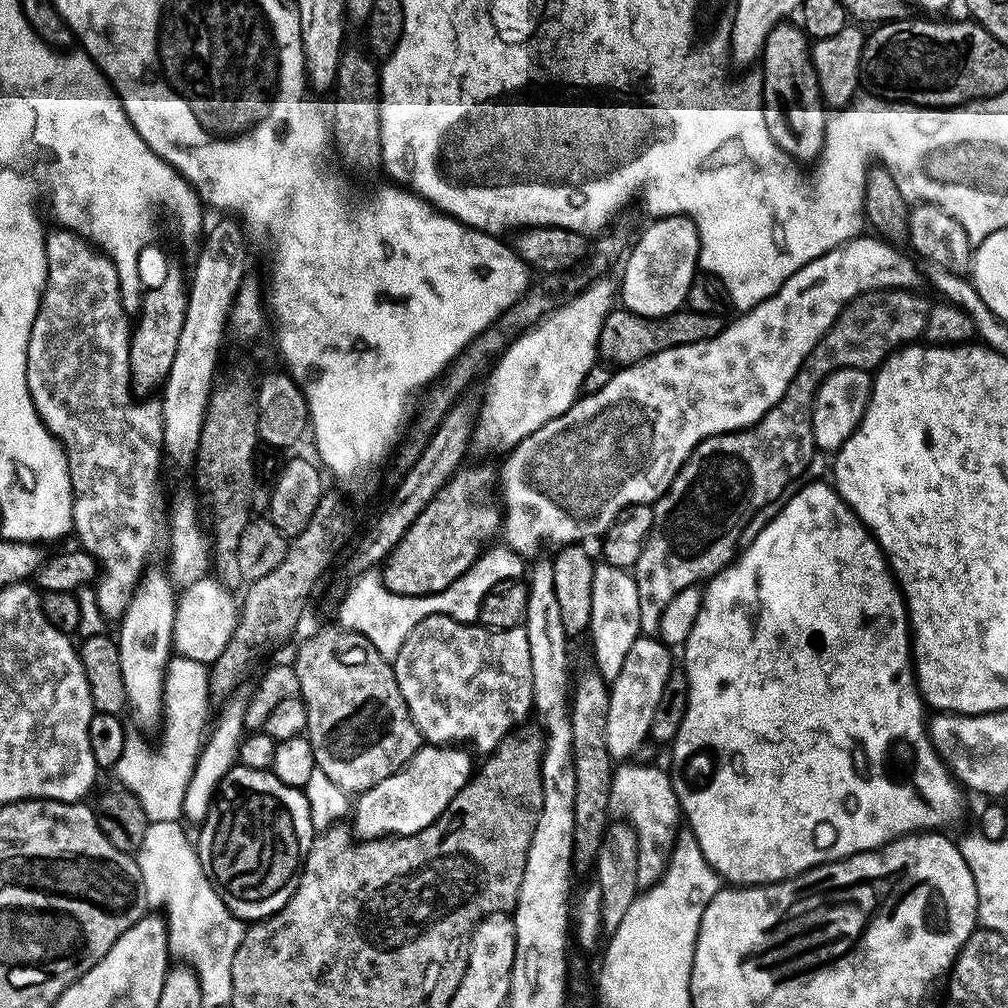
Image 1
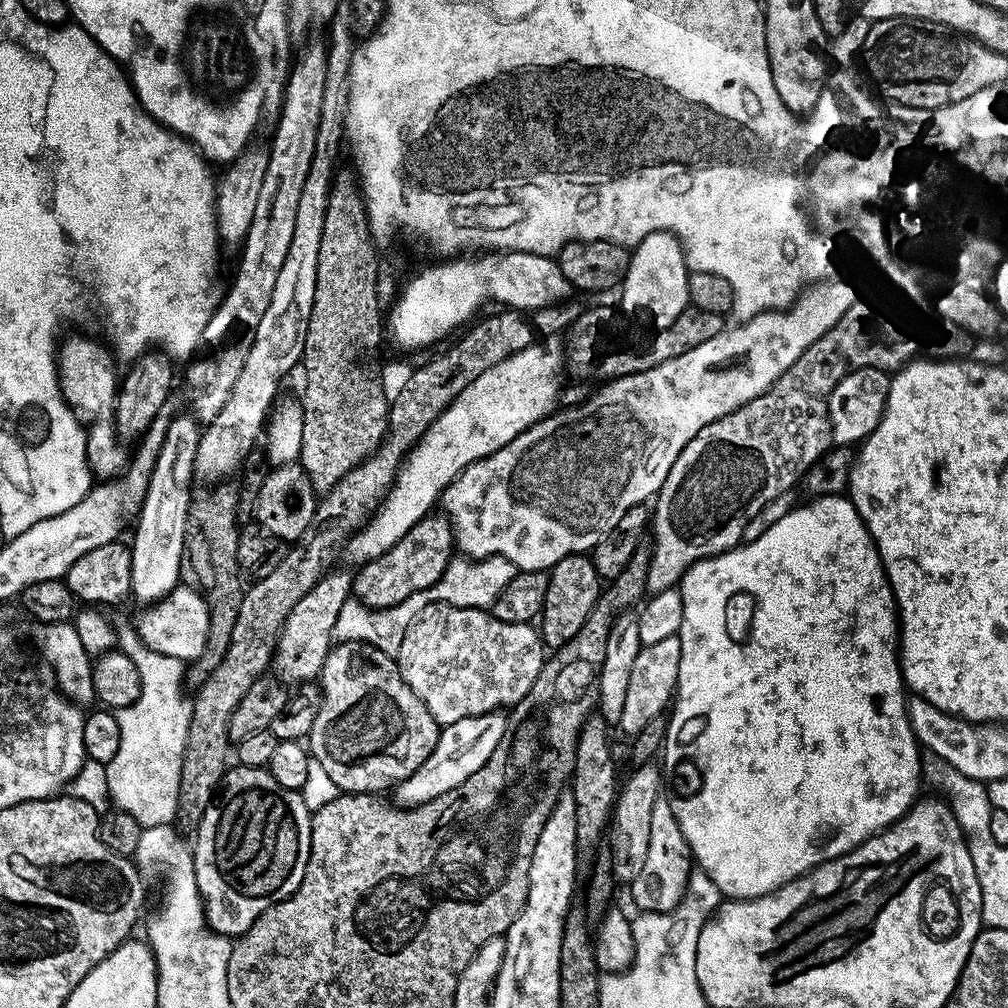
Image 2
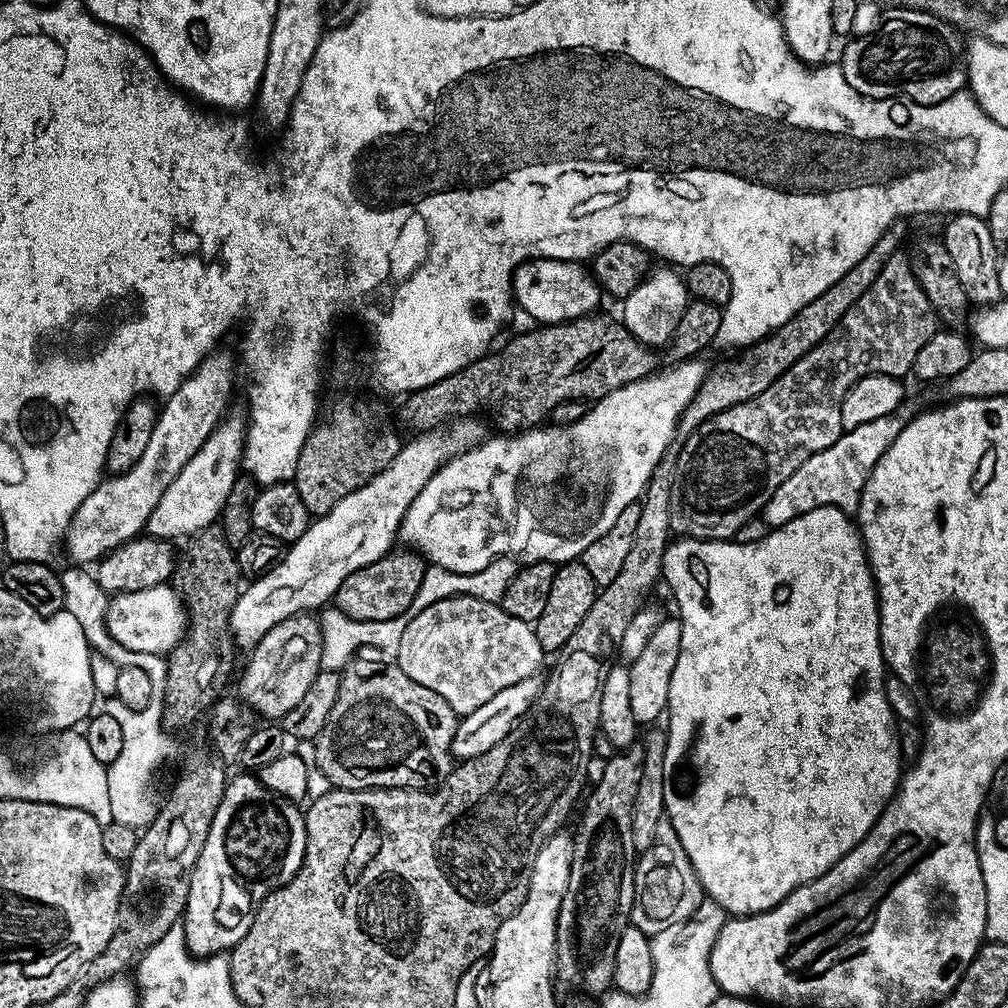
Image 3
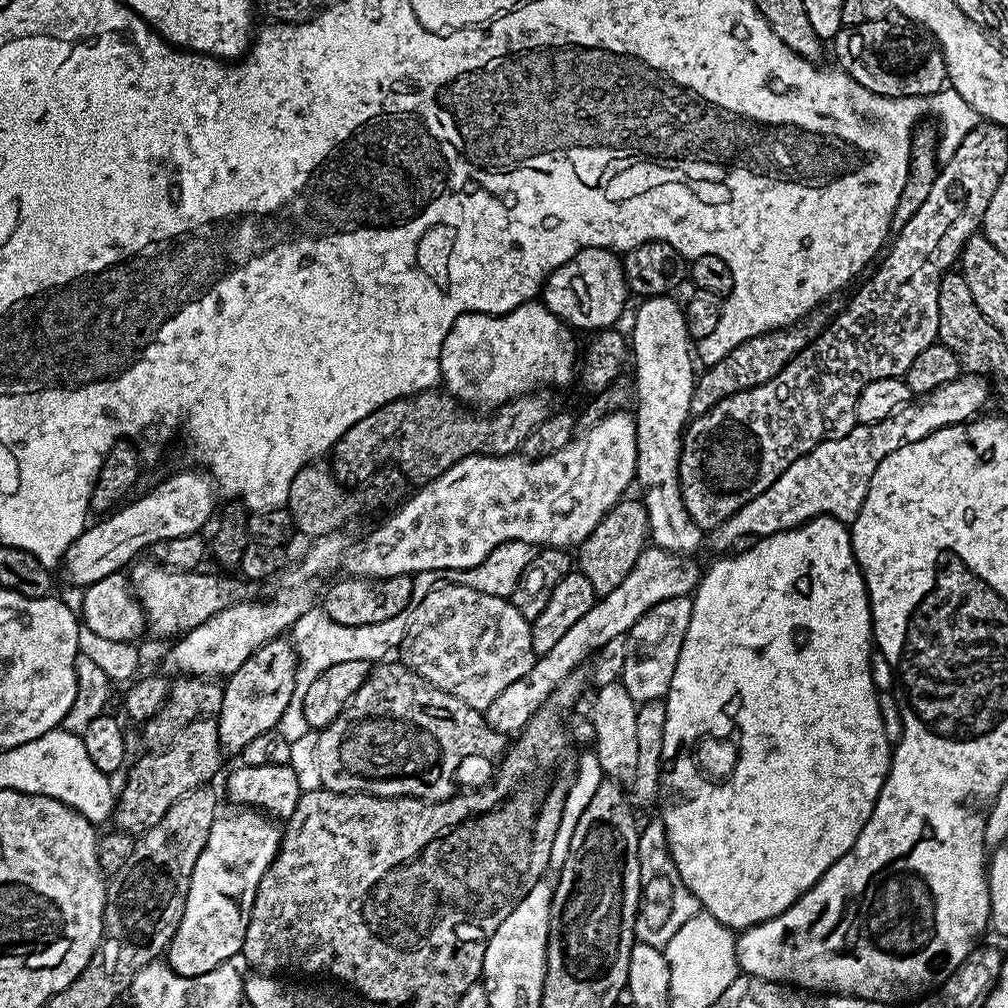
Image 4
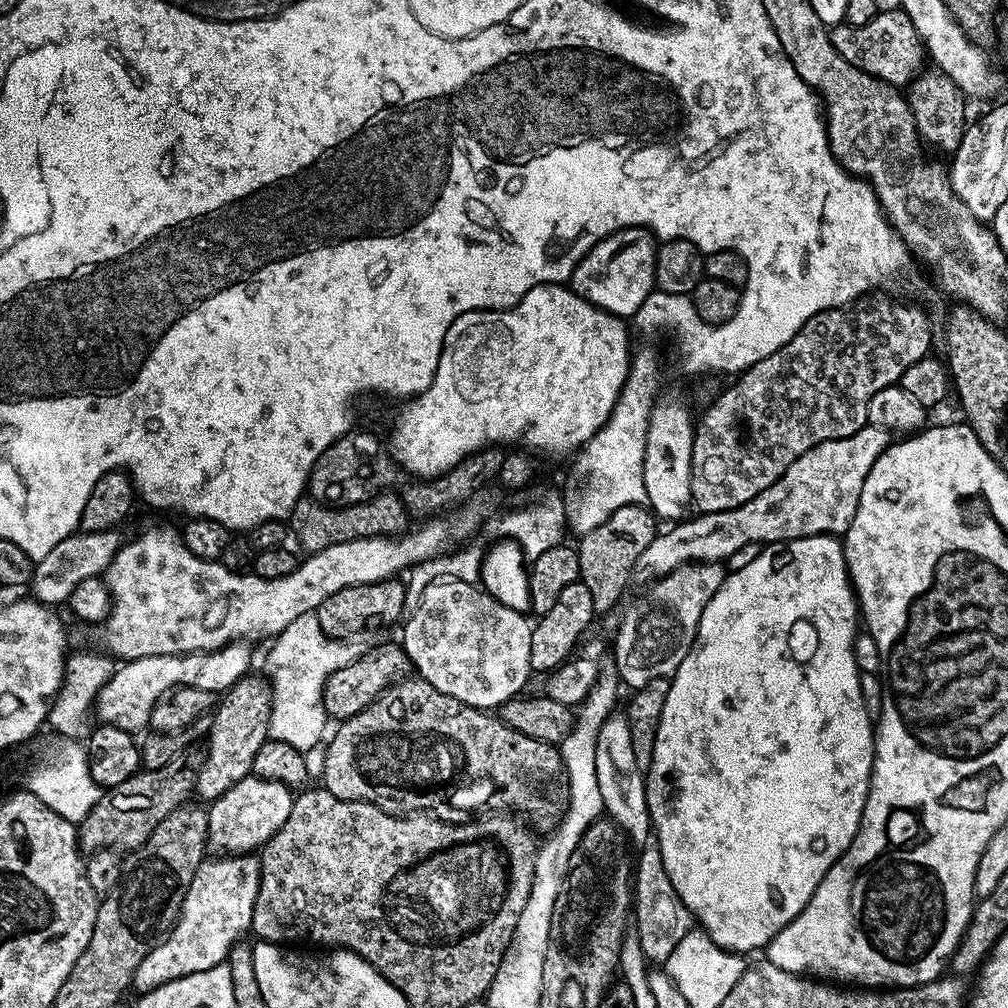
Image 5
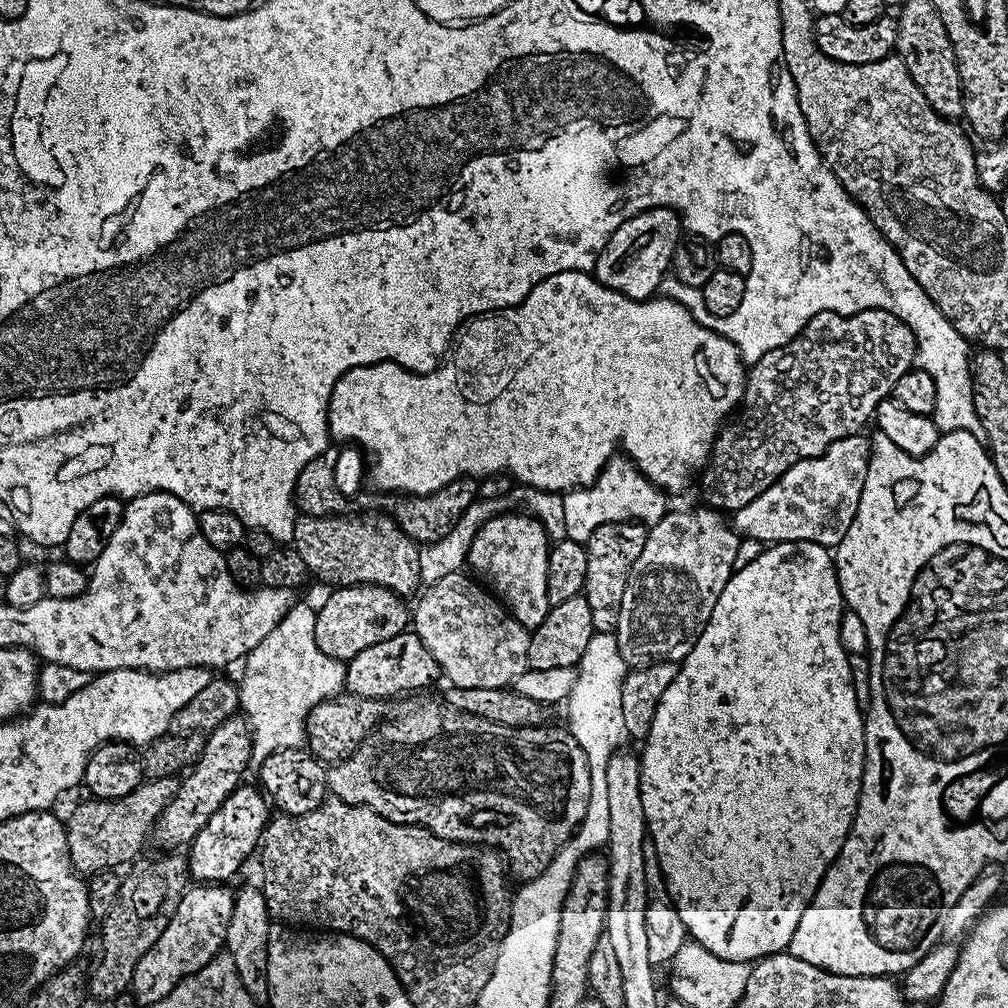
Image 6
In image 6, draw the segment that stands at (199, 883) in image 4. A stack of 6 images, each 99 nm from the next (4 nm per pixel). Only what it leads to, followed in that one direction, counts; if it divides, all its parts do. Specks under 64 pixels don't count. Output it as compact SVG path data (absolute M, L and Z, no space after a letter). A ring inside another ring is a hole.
M201 883L189 887L182 902L178 902L174 918L170 918L166 930L162 930L162 938L142 954L142 962L138 962L134 970L130 989L136 996L137 1005L151 1006L166 998L170 990L174 990L187 976L202 970L202 966L209 964L222 951L226 926L230 926L233 899L233 889L228 889L228 886Z

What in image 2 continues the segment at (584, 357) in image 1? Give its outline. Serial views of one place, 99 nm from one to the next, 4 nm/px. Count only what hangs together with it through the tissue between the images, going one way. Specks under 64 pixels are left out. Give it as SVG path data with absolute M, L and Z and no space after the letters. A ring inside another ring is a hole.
M556 338L545 339L498 362L498 366L490 366L486 374L470 382L470 386L458 394L452 405L408 451L396 472L396 482L380 507L362 528L352 533L346 545L350 559L367 562L390 550L402 534L437 507L446 486L450 486L466 466L502 450L502 446L509 444L518 434L557 411L562 381L556 376L566 372L566 352L558 341Z

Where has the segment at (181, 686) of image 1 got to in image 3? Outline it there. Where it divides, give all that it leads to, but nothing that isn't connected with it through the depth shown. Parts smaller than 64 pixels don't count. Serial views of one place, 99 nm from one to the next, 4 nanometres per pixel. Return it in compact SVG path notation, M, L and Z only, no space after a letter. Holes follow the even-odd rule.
M71 565L72 568L60 572L62 582L63 604L66 612L74 615L81 623L87 636L89 647L99 655L106 656L120 668L145 670L152 684L151 700L145 709L130 710L116 697L105 697L98 710L117 719L122 731L122 751L114 762L107 765L109 783L110 814L112 821L120 822L131 828L142 830L152 823L158 811L158 800L152 794L152 780L158 768L173 754L174 742L171 733L165 728L161 718L165 698L167 661L161 655L146 654L134 651L114 642L104 627L105 612L108 609L109 597L101 588L95 575L85 567Z

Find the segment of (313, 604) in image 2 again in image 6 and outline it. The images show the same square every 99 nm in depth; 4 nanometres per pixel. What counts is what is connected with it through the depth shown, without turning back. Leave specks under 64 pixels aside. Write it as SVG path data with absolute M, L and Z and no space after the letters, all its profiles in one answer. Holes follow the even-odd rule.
M235 716L222 722L213 732L207 733L204 749L190 771L180 780L174 798L162 810L152 828L151 839L156 840L157 849L176 850L181 846L191 844L192 839L206 826L210 814L226 802L226 798L234 789L241 785L241 780L246 768L251 765L252 736L247 721L240 716Z

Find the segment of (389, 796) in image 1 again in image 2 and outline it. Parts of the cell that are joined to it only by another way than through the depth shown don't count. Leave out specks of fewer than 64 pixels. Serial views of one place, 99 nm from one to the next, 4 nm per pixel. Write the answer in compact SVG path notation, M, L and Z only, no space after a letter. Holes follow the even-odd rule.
M502 710L487 712L462 718L445 725L440 732L439 740L431 751L430 757L408 778L395 785L393 801L399 807L415 808L418 805L449 793L454 787L466 782L475 771L486 764L490 755L501 741L507 724L507 713Z

